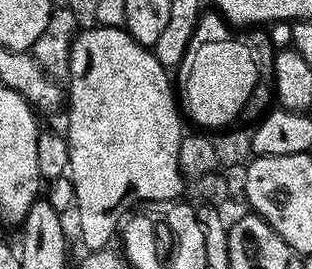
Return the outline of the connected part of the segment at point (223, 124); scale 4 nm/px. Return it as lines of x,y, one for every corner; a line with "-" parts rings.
211,39
208,43
196,42
185,53
179,62
177,74
177,99
182,114
199,127
227,129
238,120
235,118
250,101
255,82
259,79
259,67
251,63
251,51
241,40

